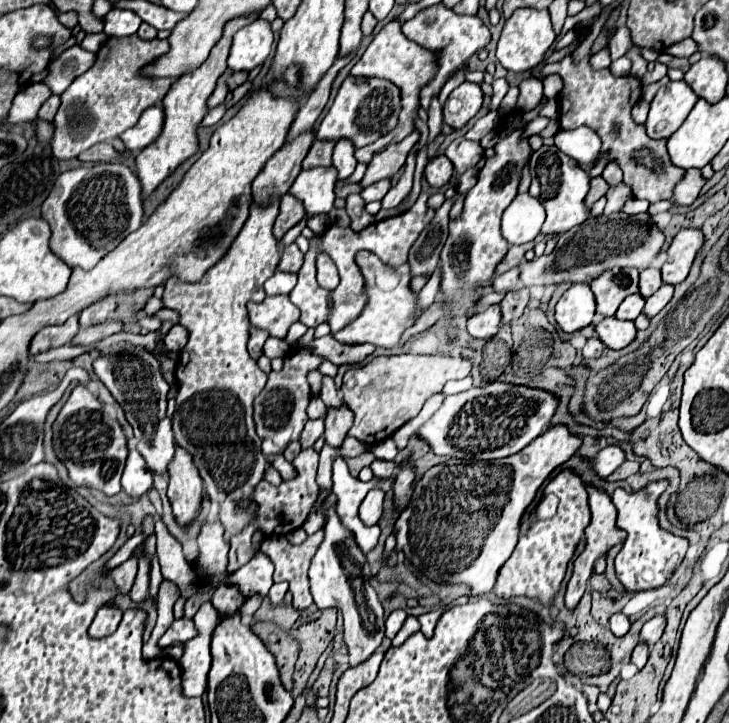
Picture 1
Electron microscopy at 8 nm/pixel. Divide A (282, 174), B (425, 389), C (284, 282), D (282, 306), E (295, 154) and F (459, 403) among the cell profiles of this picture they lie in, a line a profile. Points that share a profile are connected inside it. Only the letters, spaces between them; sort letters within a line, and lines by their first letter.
A E
B
C
D
F

